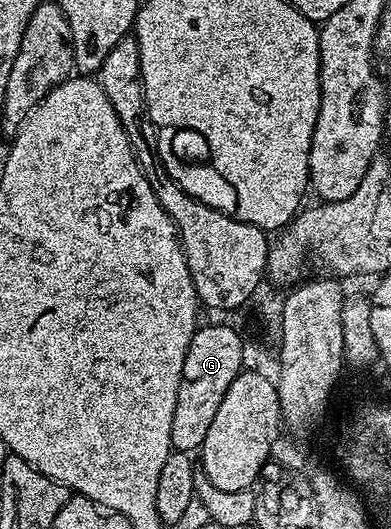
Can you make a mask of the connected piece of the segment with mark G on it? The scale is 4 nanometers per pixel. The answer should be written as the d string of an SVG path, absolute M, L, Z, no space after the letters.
M201 325L196 335L190 340L190 348L186 348L186 364L182 364L182 380L178 384L178 400L174 404L174 420L170 424L170 440L173 451L196 452L206 440L206 432L218 413L222 404L222 396L226 396L226 388L234 384L234 380L245 369L244 342L240 334L232 326Z

